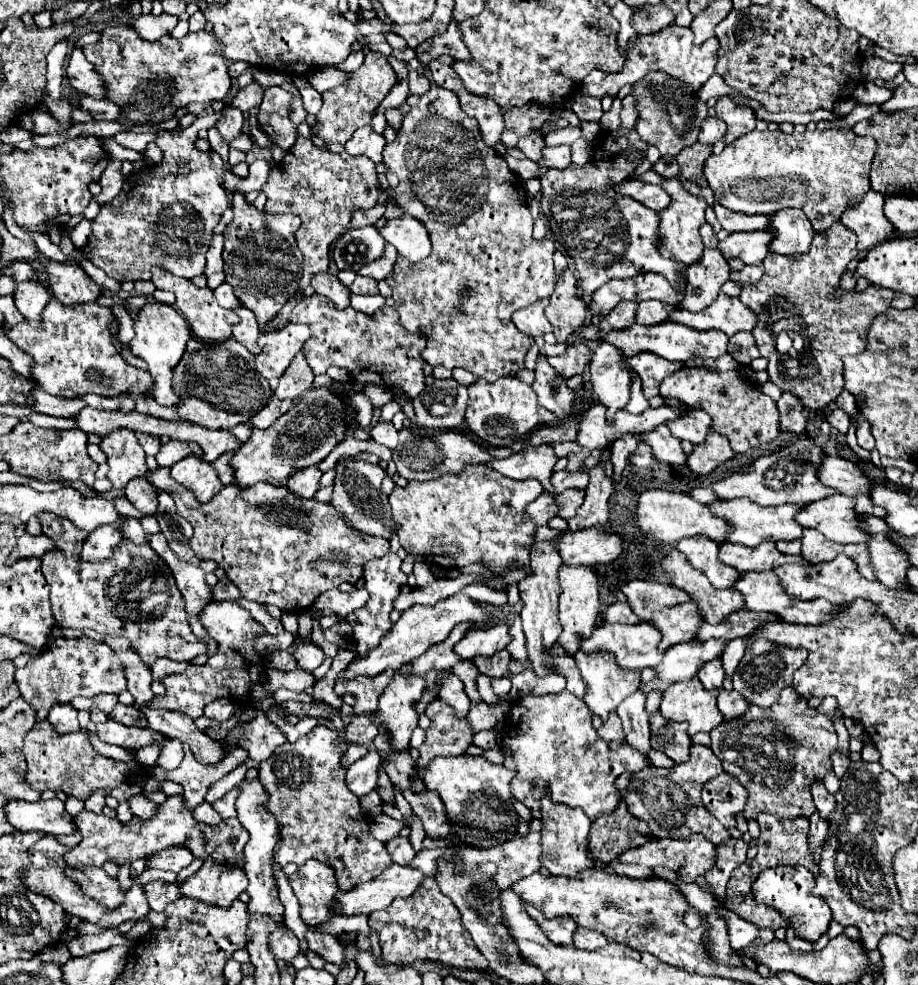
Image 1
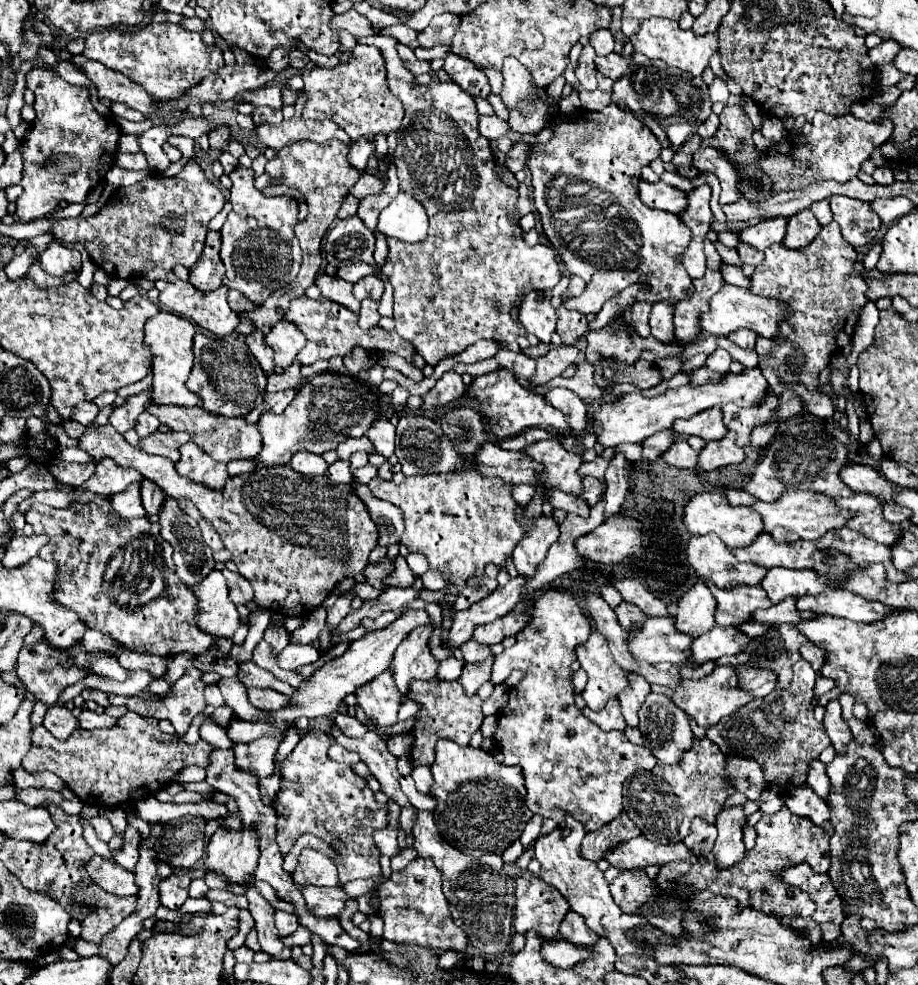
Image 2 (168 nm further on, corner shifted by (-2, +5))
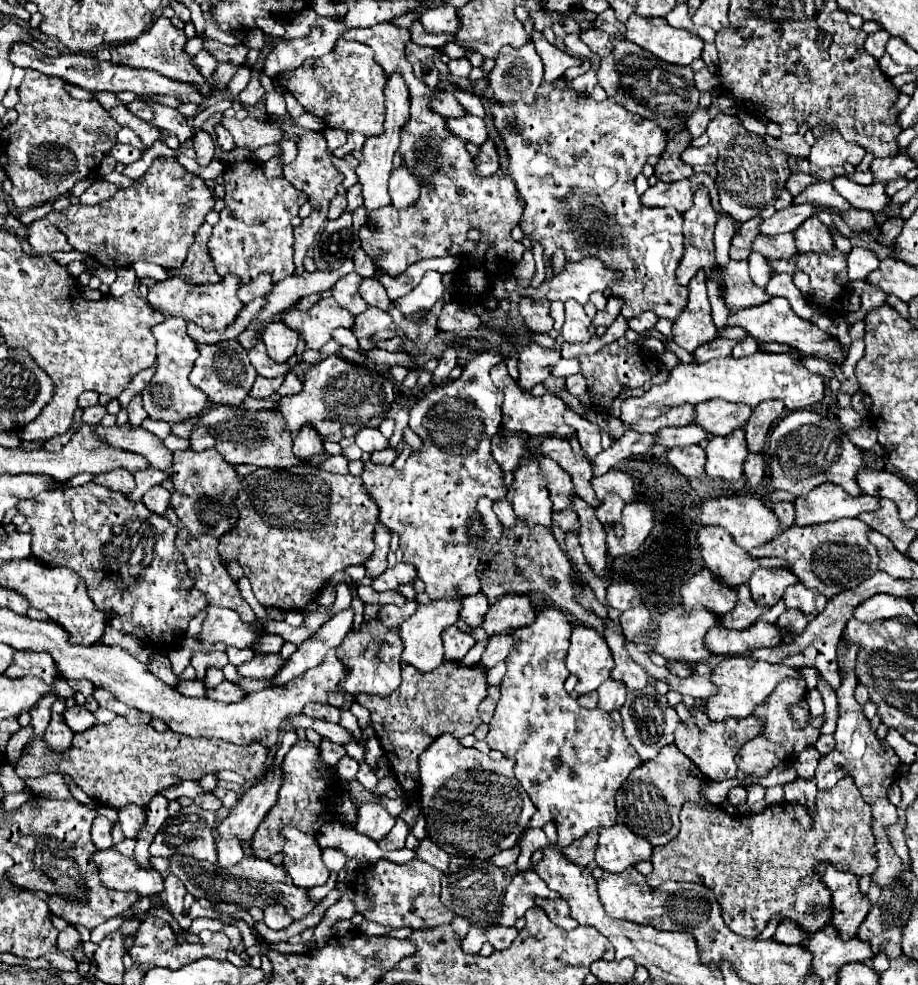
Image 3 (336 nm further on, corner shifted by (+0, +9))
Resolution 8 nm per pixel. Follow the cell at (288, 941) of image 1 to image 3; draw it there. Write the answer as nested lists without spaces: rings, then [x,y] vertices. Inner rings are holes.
[[[280,904],[268,906],[268,908],[264,910],[264,924],[266,924],[268,928],[272,928],[272,930],[282,930],[282,928],[286,928],[290,922],[292,922],[290,914],[288,914],[288,912],[284,910],[284,906],[280,906]]]

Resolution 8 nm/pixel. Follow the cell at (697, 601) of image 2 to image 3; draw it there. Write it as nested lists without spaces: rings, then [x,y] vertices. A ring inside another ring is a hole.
[[[708,570],[698,572],[692,580],[688,580],[682,588],[682,606],[684,610],[692,610],[694,606],[704,606],[716,616],[724,616],[726,612],[732,612],[736,606],[736,594],[732,594],[732,588],[720,586]]]

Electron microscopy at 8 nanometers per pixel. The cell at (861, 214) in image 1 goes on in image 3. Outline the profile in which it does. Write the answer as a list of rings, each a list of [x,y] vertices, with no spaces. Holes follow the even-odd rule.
[[[816,182],[816,184],[810,184],[804,188],[804,192],[800,196],[794,198],[794,204],[804,204],[804,202],[810,202],[810,204],[816,204],[816,206],[824,206],[824,208],[830,208],[832,212],[832,222],[836,224],[838,232],[846,238],[852,238],[854,236],[854,230],[844,222],[844,216],[842,212],[850,210],[852,206],[846,202],[846,198],[842,198],[834,186],[830,182]]]

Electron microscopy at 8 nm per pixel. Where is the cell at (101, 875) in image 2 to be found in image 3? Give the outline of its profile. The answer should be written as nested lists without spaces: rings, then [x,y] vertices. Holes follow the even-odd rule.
[[[116,848],[94,852],[92,860],[100,870],[102,884],[110,890],[150,896],[158,894],[162,888],[162,876],[156,870],[140,868],[132,858],[122,856]]]

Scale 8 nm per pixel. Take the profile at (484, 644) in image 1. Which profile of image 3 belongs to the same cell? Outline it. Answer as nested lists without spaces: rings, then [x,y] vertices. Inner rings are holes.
[[[506,594],[490,606],[490,610],[484,616],[482,628],[486,630],[486,634],[494,636],[528,626],[532,624],[534,616],[536,612],[526,594]]]

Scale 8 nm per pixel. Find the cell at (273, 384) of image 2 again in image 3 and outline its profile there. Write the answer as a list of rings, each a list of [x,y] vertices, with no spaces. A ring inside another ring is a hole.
[[[258,376],[256,378],[256,382],[254,382],[254,386],[252,386],[252,398],[268,398],[270,394],[274,394],[278,388],[280,388],[280,384],[282,384],[282,380],[284,380],[284,376],[278,376],[278,378],[264,378],[264,376]]]

